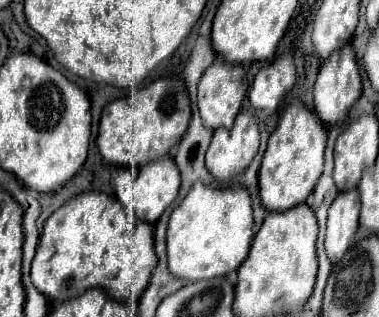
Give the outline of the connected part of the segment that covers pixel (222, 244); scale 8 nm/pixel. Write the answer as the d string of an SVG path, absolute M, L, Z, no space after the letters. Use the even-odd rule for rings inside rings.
M197 181L169 217L167 267L171 275L193 283L225 277L245 261L253 235L251 195L243 185L215 189Z

